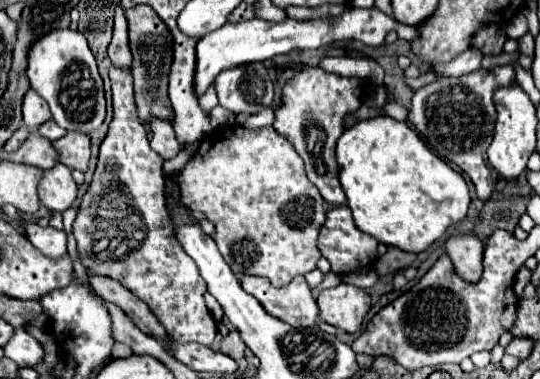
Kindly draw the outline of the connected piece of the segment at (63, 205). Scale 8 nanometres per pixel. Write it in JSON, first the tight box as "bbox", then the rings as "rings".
{"bbox":[37,163,77,213],"rings":[[[57,163],[57,167],[51,167],[43,173],[37,191],[47,209],[63,213],[77,197],[77,183],[71,177],[71,169],[63,163]]]}

